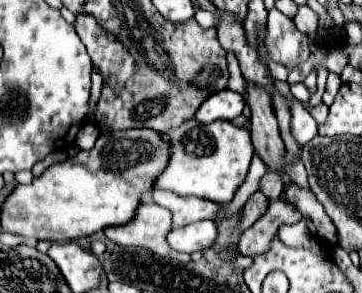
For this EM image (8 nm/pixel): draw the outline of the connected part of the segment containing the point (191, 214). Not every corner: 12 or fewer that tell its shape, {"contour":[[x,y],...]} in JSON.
{"contour":[[153,190],[153,202],[173,212],[173,226],[215,220],[221,208],[197,196]]}

